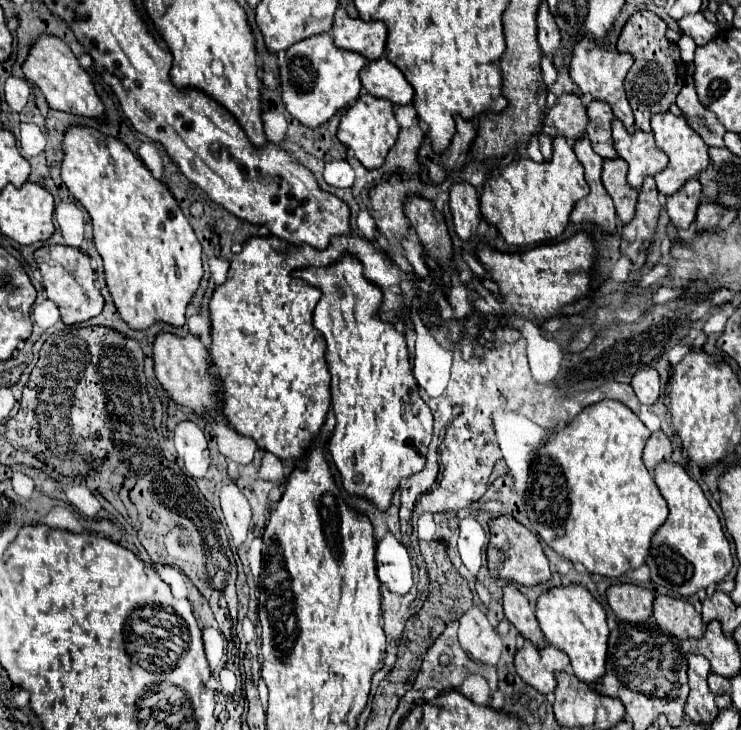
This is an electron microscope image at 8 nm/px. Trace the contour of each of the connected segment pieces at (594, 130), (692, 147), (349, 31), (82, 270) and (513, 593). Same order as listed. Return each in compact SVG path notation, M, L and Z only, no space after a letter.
M590 102L588 104L588 116L590 116L590 122L588 122L588 138L592 142L592 148L602 156L602 158L618 158L618 152L612 144L612 108L606 104L606 102Z
M672 112L666 114L656 114L652 116L652 132L656 136L656 146L668 154L670 164L666 170L654 176L658 192L664 196L670 196L678 192L690 178L698 178L700 172L704 172L710 164L710 154L708 154L708 144L688 126L686 118L674 116Z
M340 6L334 14L332 38L338 48L358 52L366 60L376 60L384 54L386 24L364 22L362 18L350 18L348 12Z
M52 244L38 248L34 252L34 260L42 272L42 284L46 290L46 296L56 302L62 314L64 324L78 324L84 320L90 320L102 312L104 298L94 282L94 270L90 266L88 254L84 254L80 248Z
M514 584L504 586L504 614L526 640L536 644L536 648L548 646L528 598Z

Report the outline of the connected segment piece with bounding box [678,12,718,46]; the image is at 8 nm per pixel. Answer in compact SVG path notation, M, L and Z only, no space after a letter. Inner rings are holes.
M698 12L698 14L690 14L690 16L684 16L678 24L680 24L682 32L688 34L690 38L694 38L694 42L696 42L698 46L710 42L710 40L718 34L716 24L708 22L708 20L702 16L702 12Z

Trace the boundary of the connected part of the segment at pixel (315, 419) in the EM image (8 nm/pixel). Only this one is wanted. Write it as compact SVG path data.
M256 236L248 240L248 246L244 246L242 252L232 256L228 278L224 284L216 286L208 304L212 320L212 346L208 350L212 354L210 372L220 388L220 412L228 420L230 428L234 428L242 436L252 438L260 450L272 452L286 462L296 462L300 456L304 456L304 450L308 448L312 438L318 436L330 408L330 372L324 356L326 346L322 334L312 326L312 312L316 302L320 300L320 290L308 286L300 278L294 278L292 270L306 266L329 266L344 252L352 252L354 256L358 256L364 264L366 278L384 290L382 318L388 322L398 322L404 312L400 280L410 280L410 276L400 272L396 266L386 264L384 256L372 246L372 242L366 242L360 236L336 236L323 251L312 250L310 246L292 246L278 240L276 236Z

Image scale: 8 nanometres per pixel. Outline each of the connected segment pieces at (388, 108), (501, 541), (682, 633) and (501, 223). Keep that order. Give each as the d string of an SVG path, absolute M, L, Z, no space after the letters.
M362 94L352 108L342 116L340 128L338 128L338 140L344 142L344 146L360 160L360 164L368 170L380 168L386 160L388 150L394 146L400 126L394 118L394 104L384 98L376 98L372 94Z
M498 516L488 522L490 528L490 542L488 542L488 570L490 576L500 578L504 582L516 582L522 586L536 586L548 582L552 578L550 564L546 554L542 552L540 540L534 532L522 526L514 516Z
M658 596L654 602L654 618L658 626L676 638L700 638L704 634L700 612L696 612L690 602L680 598Z
M558 136L552 146L552 162L536 164L530 158L518 158L502 168L498 178L488 178L480 196L480 212L484 220L498 228L510 246L536 246L558 238L570 220L574 204L588 194L582 164L576 160L566 138Z

